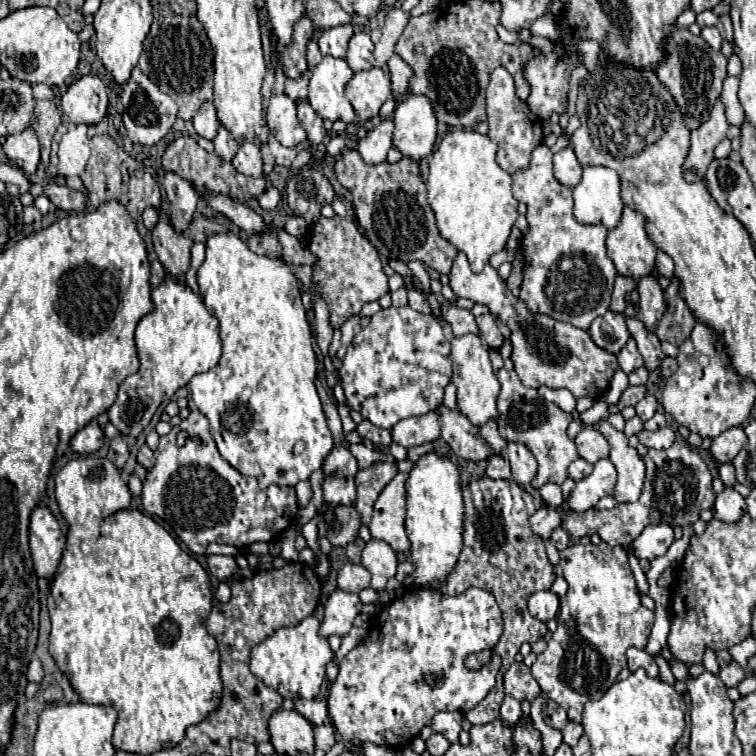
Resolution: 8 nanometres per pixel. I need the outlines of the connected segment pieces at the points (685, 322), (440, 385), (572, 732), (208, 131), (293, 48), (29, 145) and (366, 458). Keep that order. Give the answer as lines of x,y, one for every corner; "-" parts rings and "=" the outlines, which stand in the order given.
674,276
670,286
664,290
664,298
666,298
668,308
656,328
658,338
662,342
670,342
674,346
680,346
690,336
690,330
696,324
692,310
688,308
688,304
680,296
680,286
682,286
680,280
=
410,306
386,308
370,316
370,324
352,340
340,368
340,384
346,394
346,402
352,410
360,412
374,426
392,430
400,420
422,416
438,408
444,400
444,388
452,378
452,348
450,338
444,332
438,318
432,314
420,314
=
568,722
566,726
564,726
564,730
562,730
562,736
564,736
564,742
568,744
568,746
576,746
576,742
578,742
578,738
582,736
582,724
578,724
578,722
=
212,102
204,104
204,108
200,108
200,112
194,116
194,130
198,136
206,138
206,140
214,140
216,132
218,132
218,116
216,116
216,108
=
302,16
294,24
294,34
290,44
280,44
274,32
270,34
270,44
272,44
272,66
274,70
280,70
286,78
300,78
308,70
308,60
306,60
306,48
314,32
314,20
310,16
=
28,128
20,134
8,136
6,142
2,144
2,148
12,166
24,170
24,174
28,174
28,176
32,176
36,172
38,162
40,162
40,146
38,146
38,140
36,140
36,134
32,128
=
352,444
350,446
350,452
356,456
356,460
358,460
358,466
360,468
368,468
372,462
376,462
376,460
392,460
392,456
388,456
388,454
382,454
382,452
370,452
370,448
366,448
364,444

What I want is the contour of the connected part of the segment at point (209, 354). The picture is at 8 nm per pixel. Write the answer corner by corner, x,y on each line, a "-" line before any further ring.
166,276
164,284
152,290
152,302
154,310
144,316
136,328
140,370
120,384
118,398
108,410
108,418
116,430
130,438
138,438
150,424
158,406
168,402
172,394
186,386
194,374
216,368
222,354
216,318
188,286

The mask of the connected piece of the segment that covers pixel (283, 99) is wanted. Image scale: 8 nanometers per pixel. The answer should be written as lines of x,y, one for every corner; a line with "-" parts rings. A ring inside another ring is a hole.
274,94
266,106
266,122
270,132
282,146
298,146
306,140
306,132
296,118
296,104
286,94

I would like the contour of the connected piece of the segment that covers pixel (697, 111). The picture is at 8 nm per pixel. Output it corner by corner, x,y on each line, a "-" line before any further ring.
676,28
666,44
666,50
668,50
666,62
660,68
656,68
658,80
668,88
668,92
676,100
686,128
696,130
710,118
710,112
722,92
722,82
728,76
726,74
728,58
722,52
714,52
712,48
708,48
704,38
694,36
688,28

